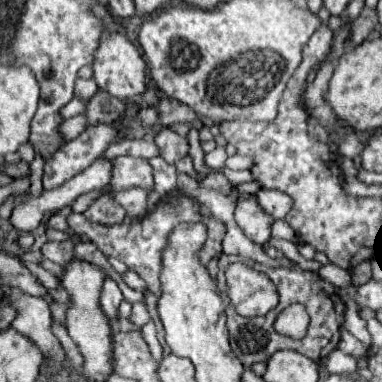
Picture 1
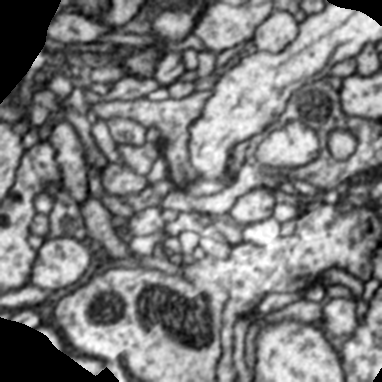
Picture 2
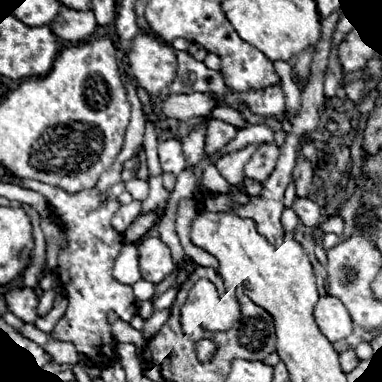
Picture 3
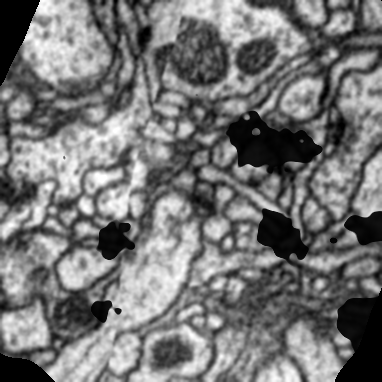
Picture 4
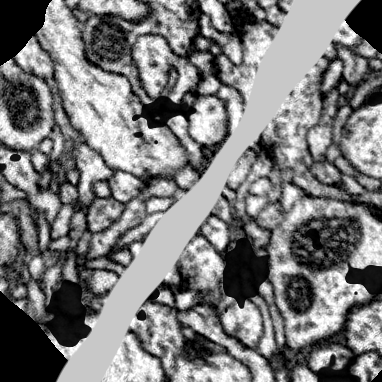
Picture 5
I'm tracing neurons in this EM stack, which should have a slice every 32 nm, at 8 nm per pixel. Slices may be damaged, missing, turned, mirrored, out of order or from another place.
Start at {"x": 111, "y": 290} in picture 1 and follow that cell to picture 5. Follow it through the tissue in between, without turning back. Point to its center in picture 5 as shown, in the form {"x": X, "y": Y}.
{"x": 68, "y": 192}

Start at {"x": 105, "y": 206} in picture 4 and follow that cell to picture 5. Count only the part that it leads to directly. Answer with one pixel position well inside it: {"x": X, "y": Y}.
{"x": 207, "y": 124}

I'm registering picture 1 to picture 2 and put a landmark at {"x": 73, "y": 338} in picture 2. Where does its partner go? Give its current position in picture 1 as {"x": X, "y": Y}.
{"x": 172, "y": 12}

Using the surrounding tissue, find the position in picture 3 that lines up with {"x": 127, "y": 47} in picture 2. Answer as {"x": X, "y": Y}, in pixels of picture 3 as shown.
{"x": 343, "y": 182}

